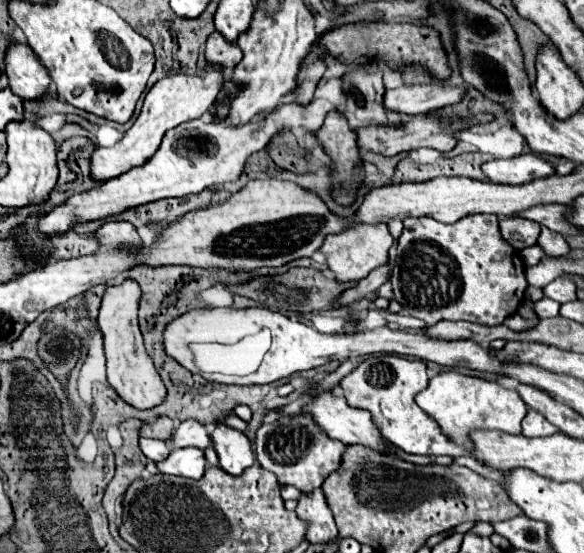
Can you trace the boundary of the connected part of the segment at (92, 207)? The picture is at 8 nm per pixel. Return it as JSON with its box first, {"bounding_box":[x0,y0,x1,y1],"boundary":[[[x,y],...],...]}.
{"bounding_box":[40,99,336,235],"boundary":[[[312,99],[306,105],[298,101],[280,105],[274,111],[270,111],[266,117],[246,123],[246,127],[226,127],[226,125],[204,121],[204,119],[182,123],[164,135],[162,147],[152,155],[150,161],[114,179],[108,179],[102,187],[96,187],[88,193],[74,195],[66,203],[54,207],[54,211],[50,211],[40,221],[40,231],[46,235],[62,233],[74,227],[78,219],[82,221],[104,219],[108,215],[122,213],[124,209],[136,207],[142,203],[158,201],[164,197],[182,197],[188,193],[200,193],[202,189],[218,185],[218,183],[234,183],[240,179],[246,159],[252,153],[264,149],[272,141],[274,135],[286,129],[290,131],[294,127],[304,127],[306,131],[316,133],[330,111],[336,111],[332,103],[324,99]]]}

